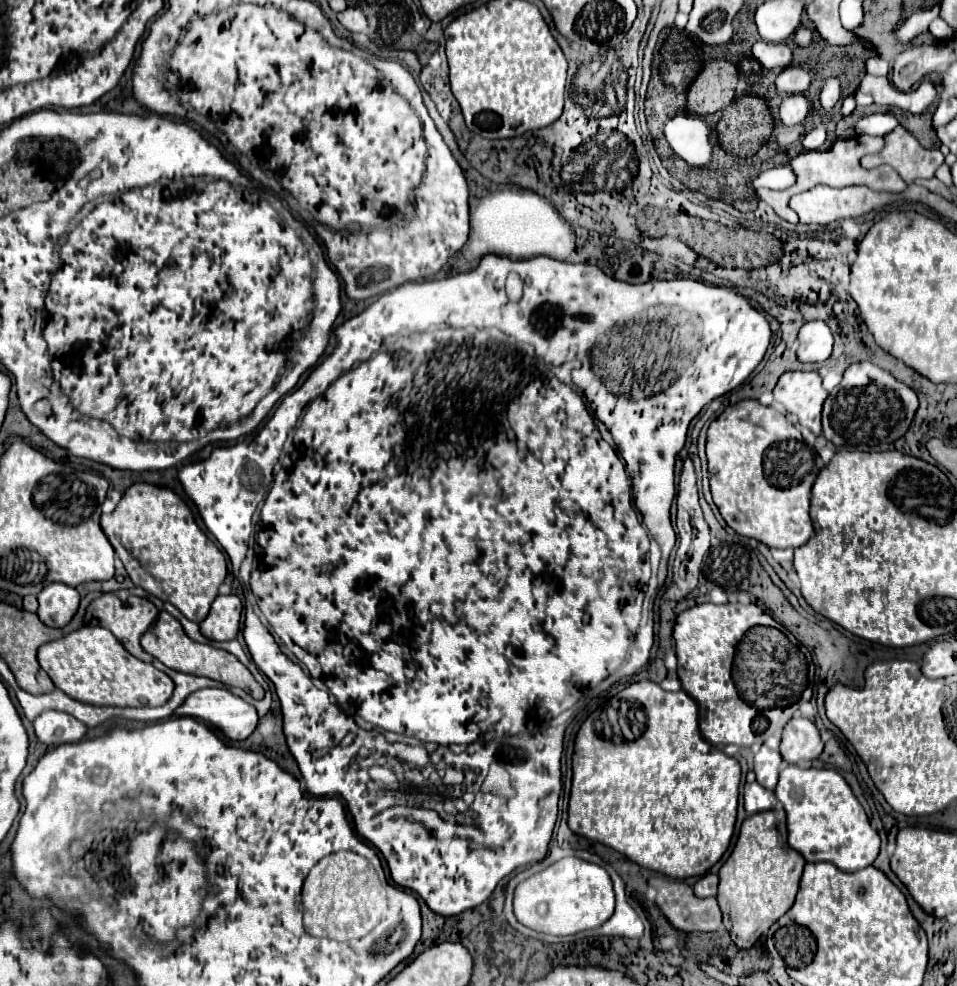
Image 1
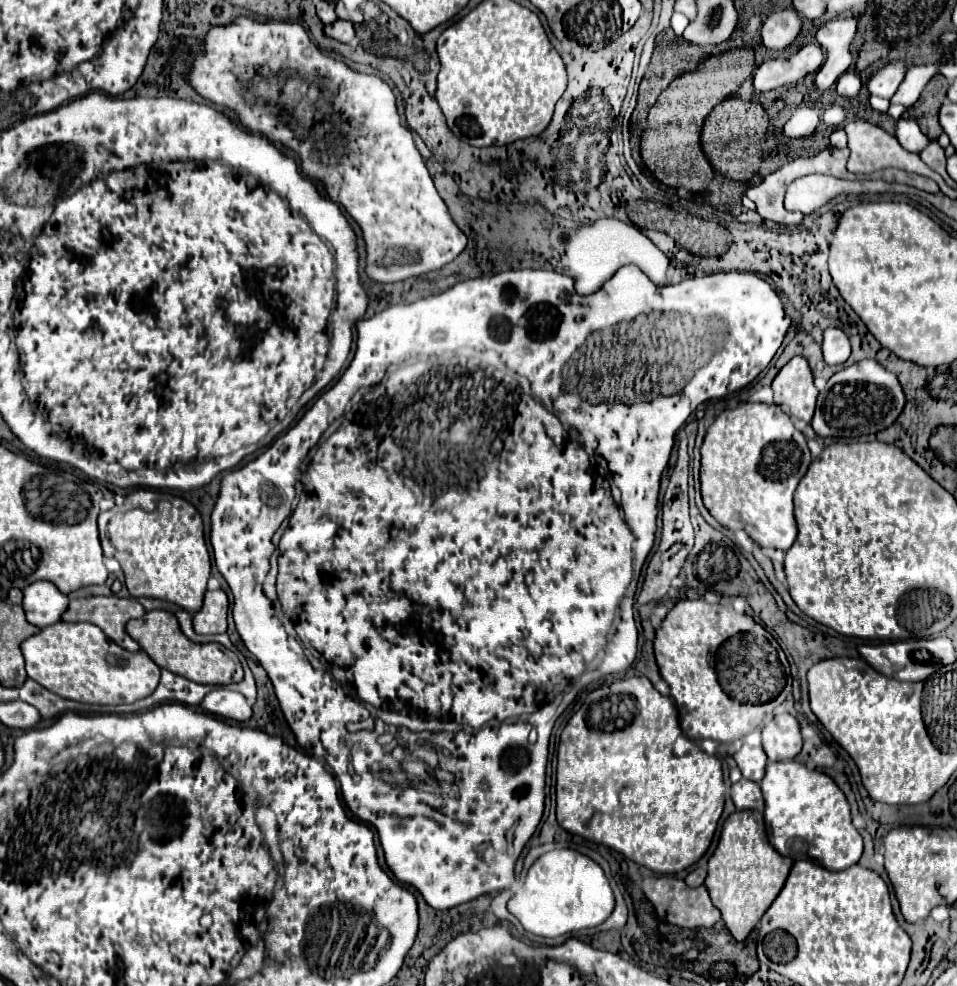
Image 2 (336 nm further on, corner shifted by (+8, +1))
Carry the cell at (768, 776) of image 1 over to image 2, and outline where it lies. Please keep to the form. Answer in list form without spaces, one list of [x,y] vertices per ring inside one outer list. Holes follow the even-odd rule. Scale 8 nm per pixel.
[[[744,744],[736,754],[734,754],[734,760],[742,772],[744,778],[748,776],[764,776],[766,772],[766,752],[764,748],[752,748],[748,744]]]

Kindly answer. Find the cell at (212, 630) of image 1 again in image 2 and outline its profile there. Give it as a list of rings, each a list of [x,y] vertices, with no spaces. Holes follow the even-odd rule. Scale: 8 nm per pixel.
[[[224,590],[206,592],[204,606],[194,614],[194,632],[196,634],[222,634],[226,632],[226,612],[228,598]]]

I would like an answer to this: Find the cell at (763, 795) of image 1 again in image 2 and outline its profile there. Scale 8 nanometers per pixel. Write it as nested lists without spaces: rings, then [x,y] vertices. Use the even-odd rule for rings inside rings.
[[[740,780],[736,784],[732,784],[732,802],[736,806],[736,810],[746,810],[746,808],[752,808],[752,810],[758,810],[762,812],[764,810],[764,798],[762,798],[762,792],[760,792],[760,784],[752,782],[752,780]]]

